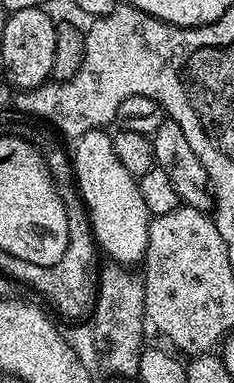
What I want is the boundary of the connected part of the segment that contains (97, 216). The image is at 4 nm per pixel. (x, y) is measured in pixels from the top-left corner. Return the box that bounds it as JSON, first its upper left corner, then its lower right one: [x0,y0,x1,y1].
[70,128,150,264]

